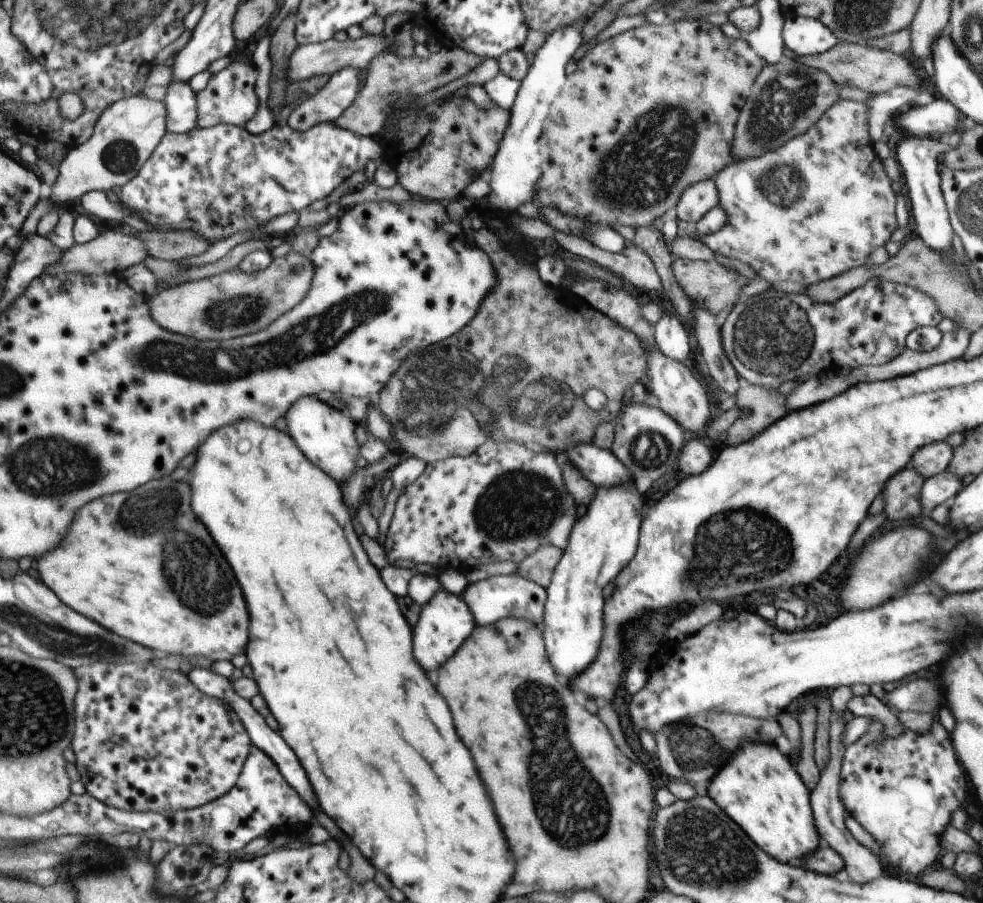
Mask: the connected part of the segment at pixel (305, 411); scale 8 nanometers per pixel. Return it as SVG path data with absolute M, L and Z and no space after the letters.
M307 395L299 398L298 402L287 411L285 419L287 431L302 452L319 465L319 468L335 477L339 484L346 481L355 468L355 456L357 456L357 441L353 436L355 424L347 418L346 412L319 400L316 395Z

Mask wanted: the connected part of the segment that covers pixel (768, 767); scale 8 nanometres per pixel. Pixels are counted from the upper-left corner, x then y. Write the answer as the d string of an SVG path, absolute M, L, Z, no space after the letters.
M751 741L743 746L743 752L735 751L735 760L731 758L727 768L723 768L719 776L713 776L711 784L705 785L705 795L711 796L711 800L715 800L735 824L743 824L743 832L747 832L763 852L780 863L798 864L822 843L811 818L809 790L803 786L781 750L780 744Z

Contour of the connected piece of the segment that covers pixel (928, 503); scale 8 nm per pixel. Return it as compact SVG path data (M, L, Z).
M947 469L942 470L924 480L920 490L920 505L932 509L945 502L947 498L955 496L961 487L963 487L961 477Z

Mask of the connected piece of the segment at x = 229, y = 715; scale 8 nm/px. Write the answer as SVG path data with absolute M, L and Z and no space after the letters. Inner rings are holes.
M97 661L95 664L82 666L74 671L78 676L78 694L75 699L76 727L71 748L76 757L76 770L80 774L80 782L84 785L85 792L91 793L97 800L105 804L124 811L164 813L203 806L226 795L238 783L238 778L252 751L252 738L233 706L219 697L212 697L203 692L203 689L199 688L194 680L191 680L188 672L169 670L157 665L154 666L152 663L146 668L143 665L117 664L111 661Z

